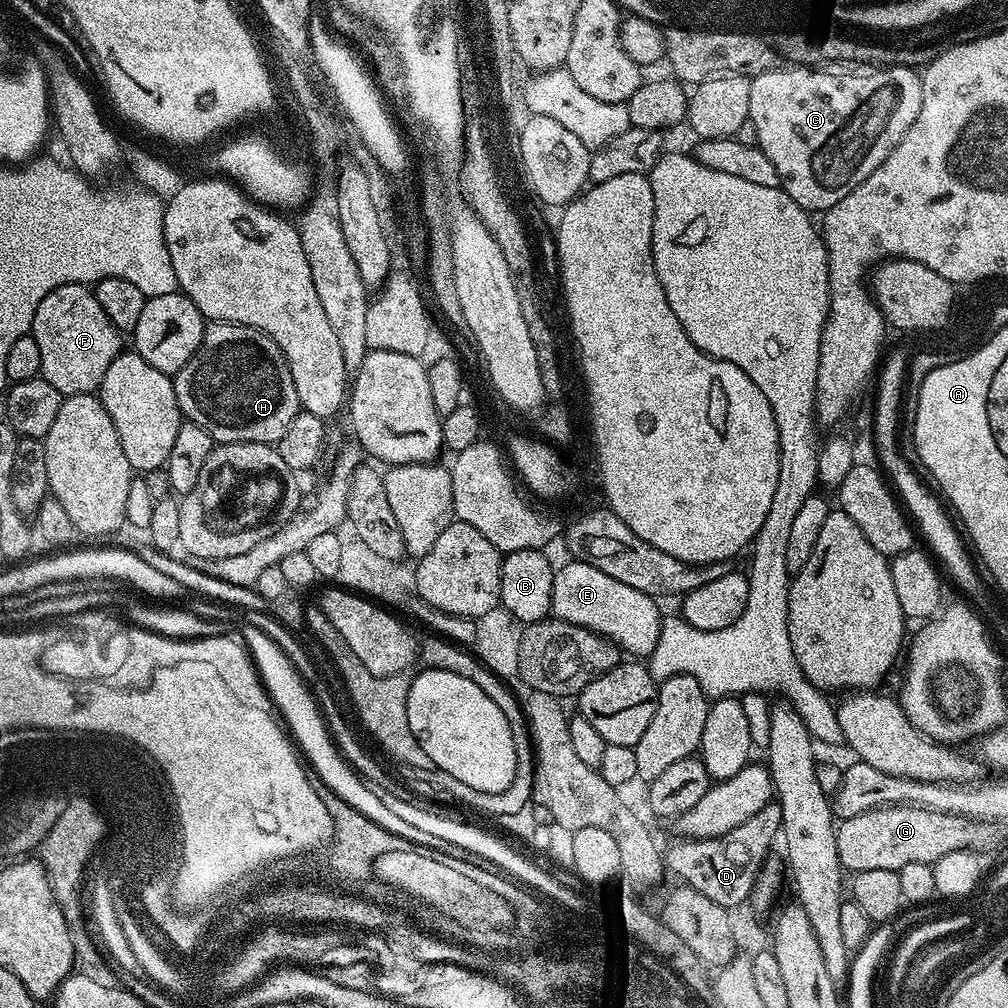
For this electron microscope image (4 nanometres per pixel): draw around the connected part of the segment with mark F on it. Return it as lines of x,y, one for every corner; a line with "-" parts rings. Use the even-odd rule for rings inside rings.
67,284
58,286
38,302
38,310
34,314
34,322
30,335
38,342
38,350
42,354
40,376
60,392
61,397
77,396
79,392
95,393
102,382
102,374
106,374
106,366
122,351
122,333
119,328
106,318
106,310
98,306
95,291
87,284

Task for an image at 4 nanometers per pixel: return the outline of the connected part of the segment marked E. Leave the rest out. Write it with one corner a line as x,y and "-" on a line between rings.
569,560
570,562
560,565
554,570
554,586
551,587
551,615
558,620
570,622
572,625
582,626
584,629
590,629
594,633
598,633
600,636
604,636
616,644
618,648
623,653
628,653
634,655
631,657
634,658
647,658
650,653
653,652
654,646
657,645
658,642
658,635
661,634
661,622
663,620
662,611
660,612
657,604
659,604
652,596
643,594
640,590
635,590
632,586
627,586
624,582
618,582
616,578
612,578
608,574
604,574
602,570
598,570
597,567
590,566
589,563
584,561
577,561
577,560

